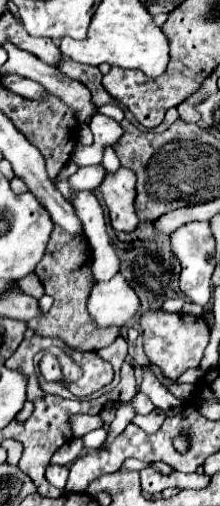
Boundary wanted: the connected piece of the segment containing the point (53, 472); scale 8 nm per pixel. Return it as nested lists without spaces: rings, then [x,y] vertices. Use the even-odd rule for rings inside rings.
[[[49,466],[49,468],[47,468],[47,480],[49,480],[53,486],[57,486],[59,490],[65,488],[67,476],[69,476],[69,468],[67,468],[67,466]]]

